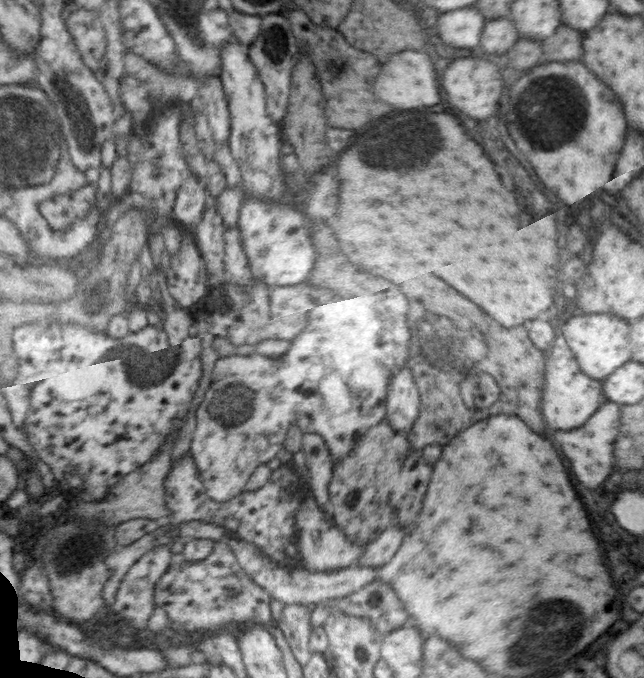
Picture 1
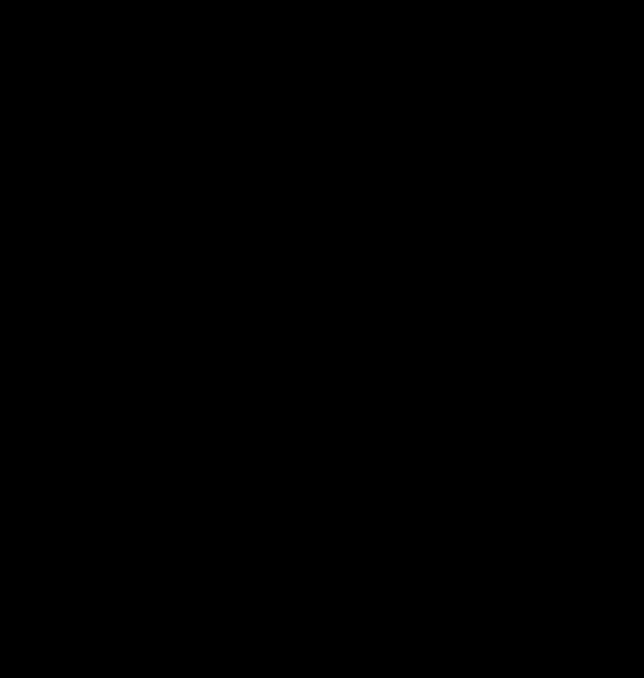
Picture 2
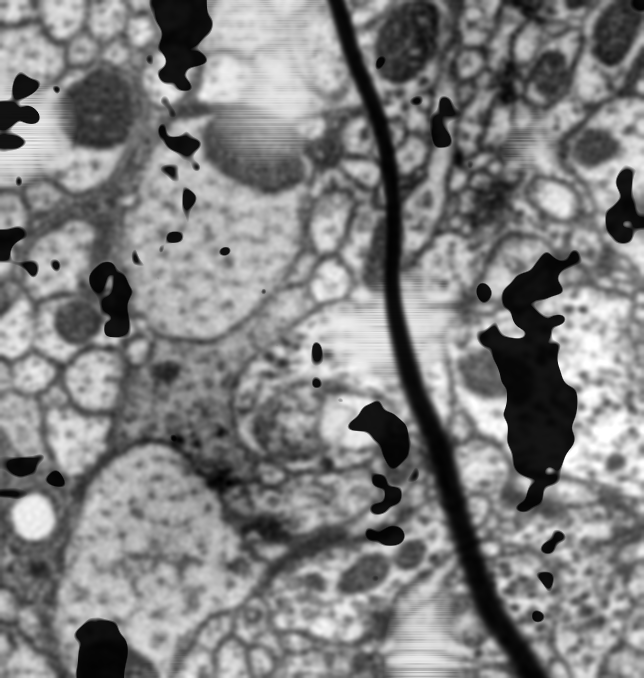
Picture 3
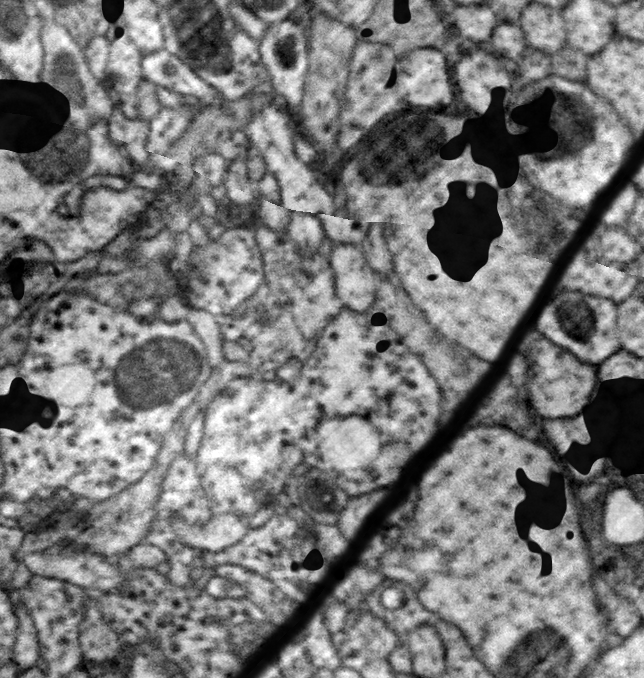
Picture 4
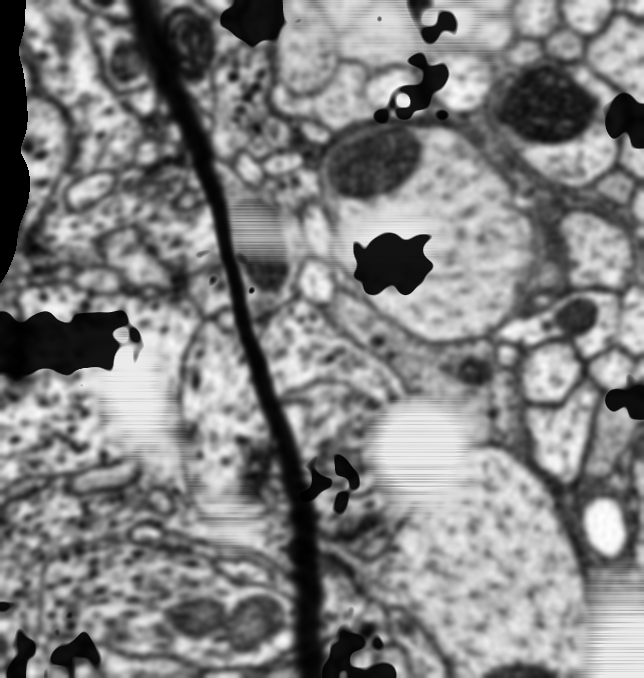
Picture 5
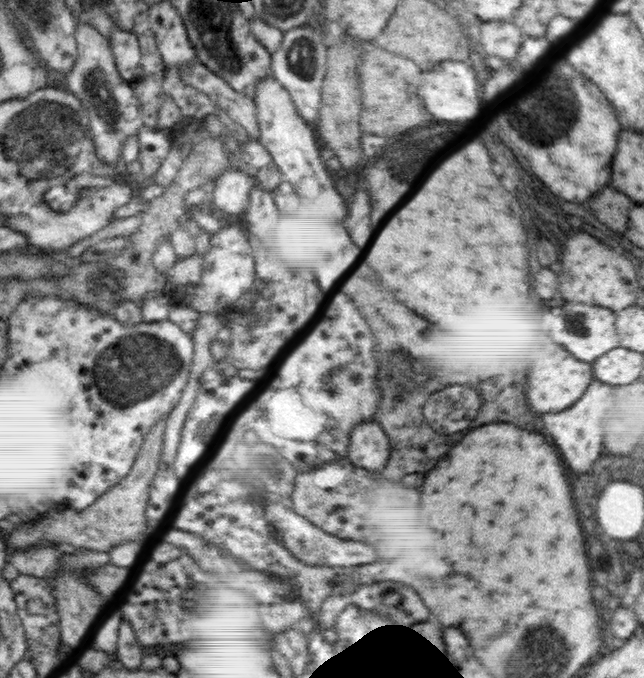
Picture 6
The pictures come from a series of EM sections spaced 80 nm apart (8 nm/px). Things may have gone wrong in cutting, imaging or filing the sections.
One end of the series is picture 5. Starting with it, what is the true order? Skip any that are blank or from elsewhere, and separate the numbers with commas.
5, 3, 4, 6, 1

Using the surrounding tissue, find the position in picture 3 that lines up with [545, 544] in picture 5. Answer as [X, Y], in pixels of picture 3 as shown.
[94, 531]

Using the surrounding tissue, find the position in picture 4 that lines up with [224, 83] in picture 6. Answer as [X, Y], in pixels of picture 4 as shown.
[206, 77]

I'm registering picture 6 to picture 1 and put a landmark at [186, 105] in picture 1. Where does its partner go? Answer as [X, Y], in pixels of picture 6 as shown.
[217, 114]

